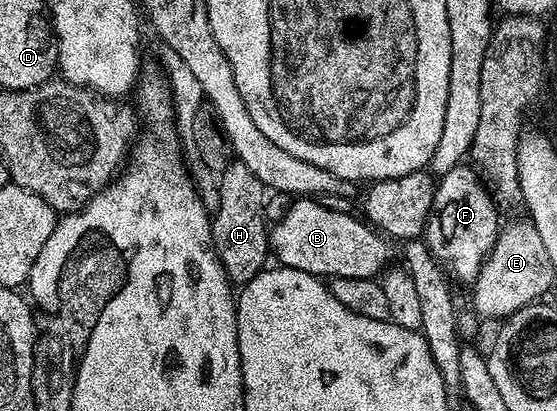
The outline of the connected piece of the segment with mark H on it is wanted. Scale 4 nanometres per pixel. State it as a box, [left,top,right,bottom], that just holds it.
[210,162,270,286]

